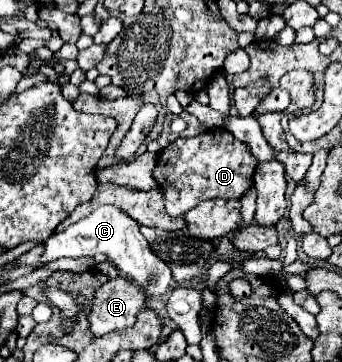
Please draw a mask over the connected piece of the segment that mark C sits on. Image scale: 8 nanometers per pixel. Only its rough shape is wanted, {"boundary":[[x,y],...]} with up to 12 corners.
{"boundary":[[111,205],[53,233],[37,265],[105,253],[145,293],[171,269],[139,223]]}

